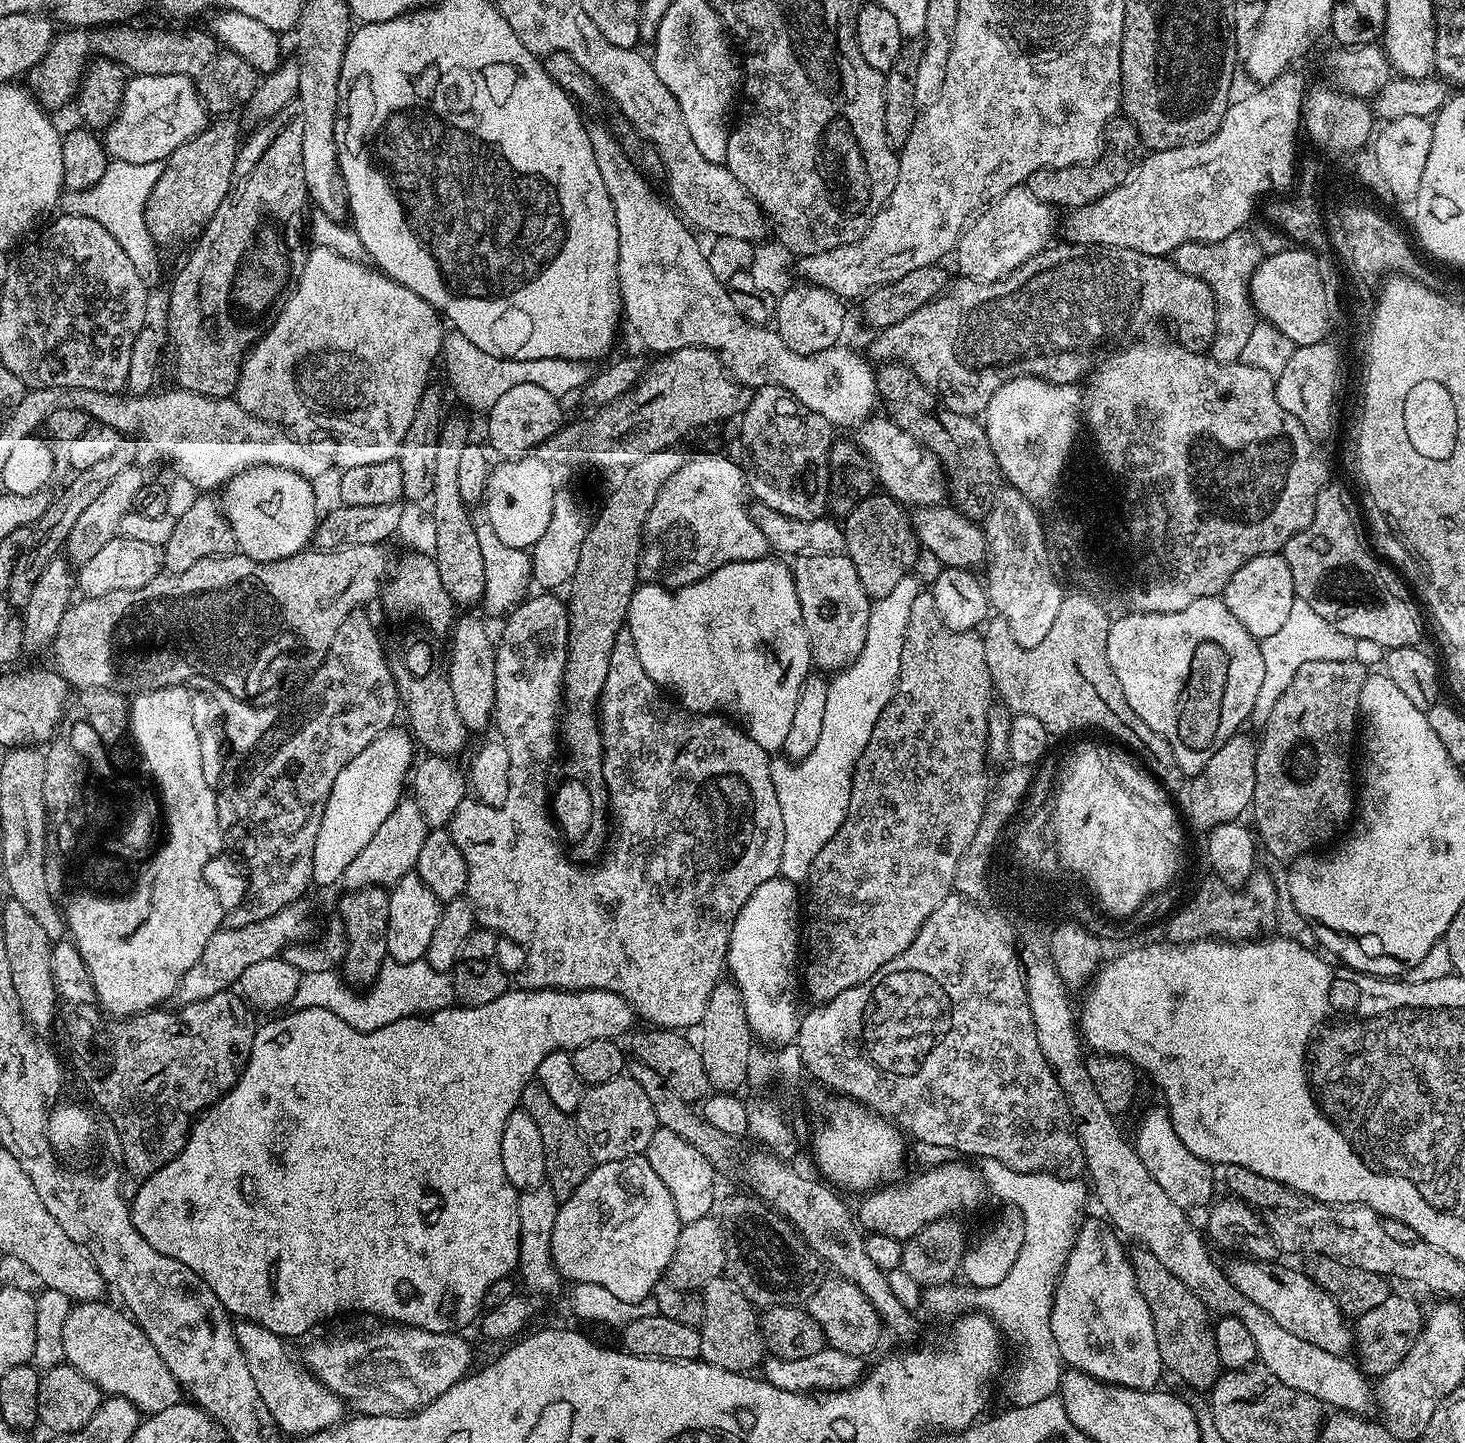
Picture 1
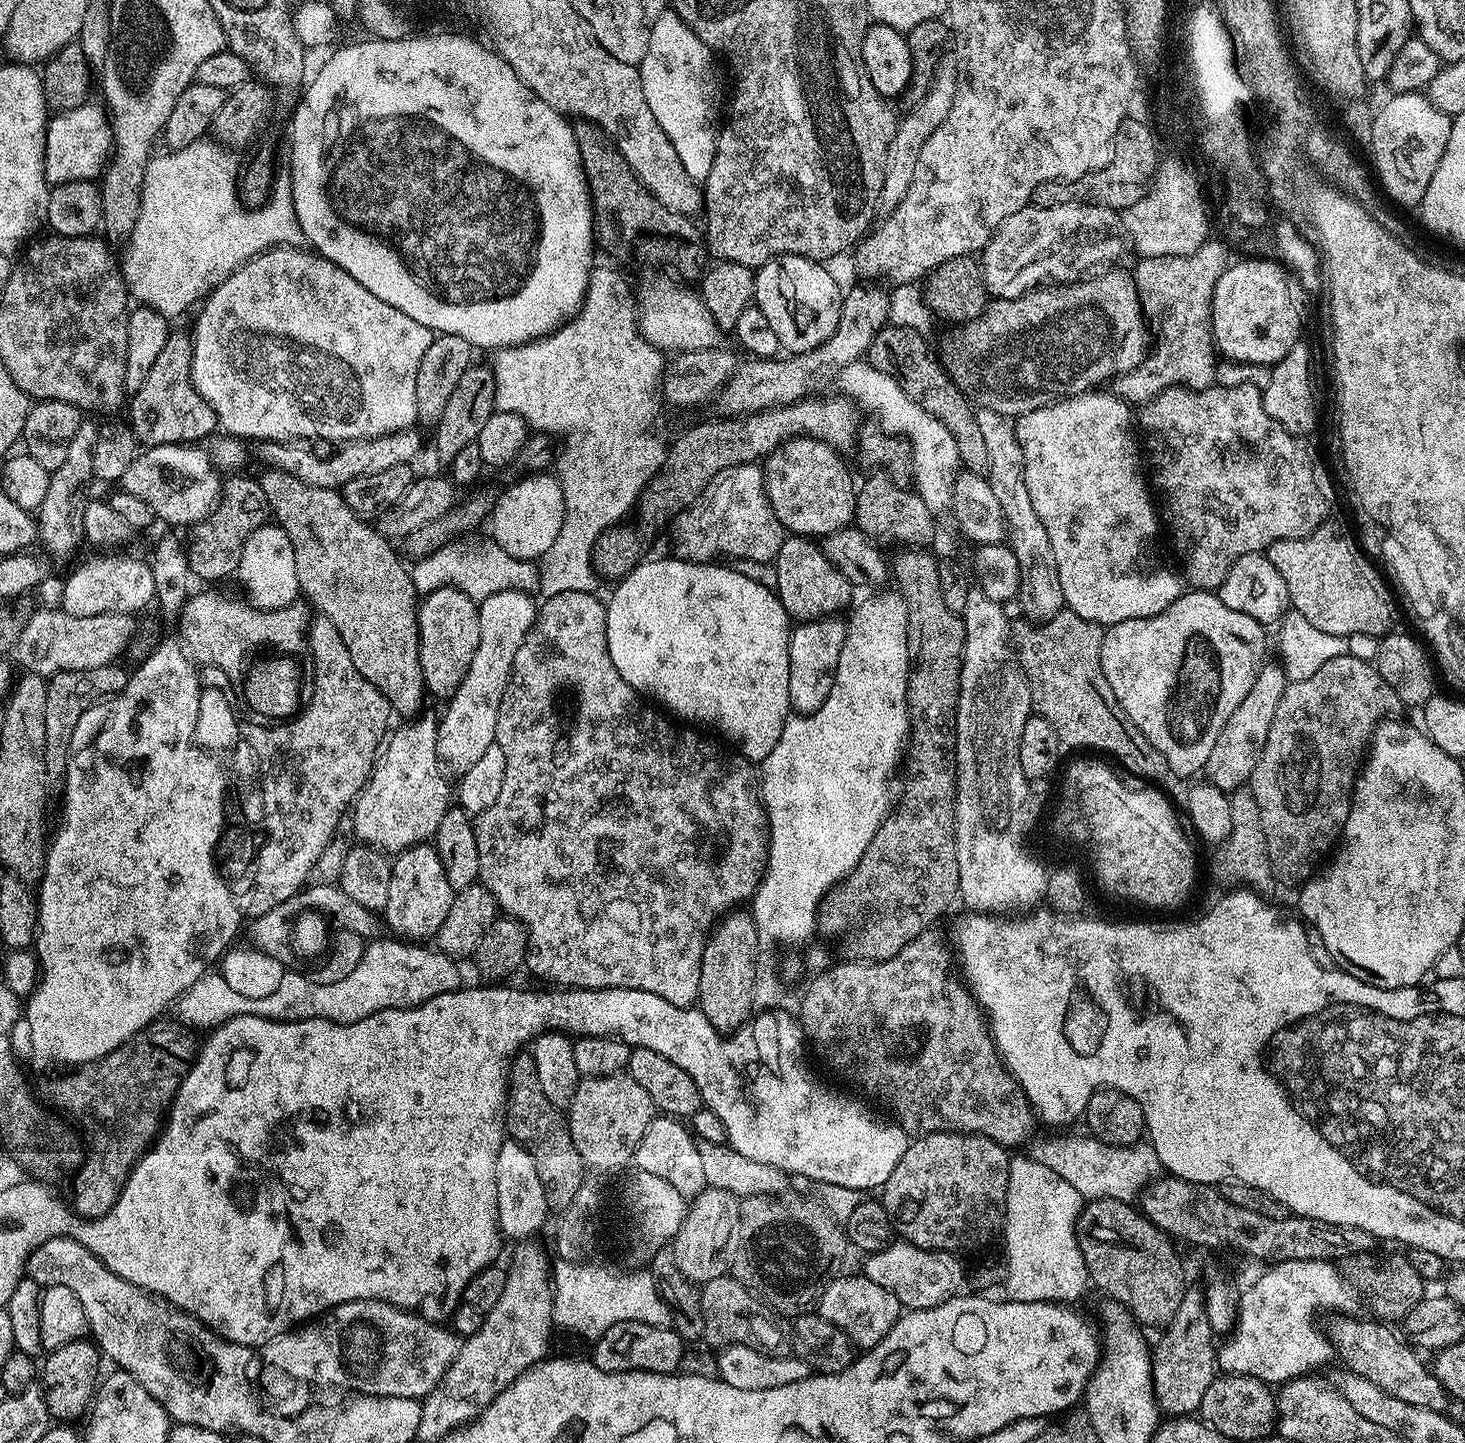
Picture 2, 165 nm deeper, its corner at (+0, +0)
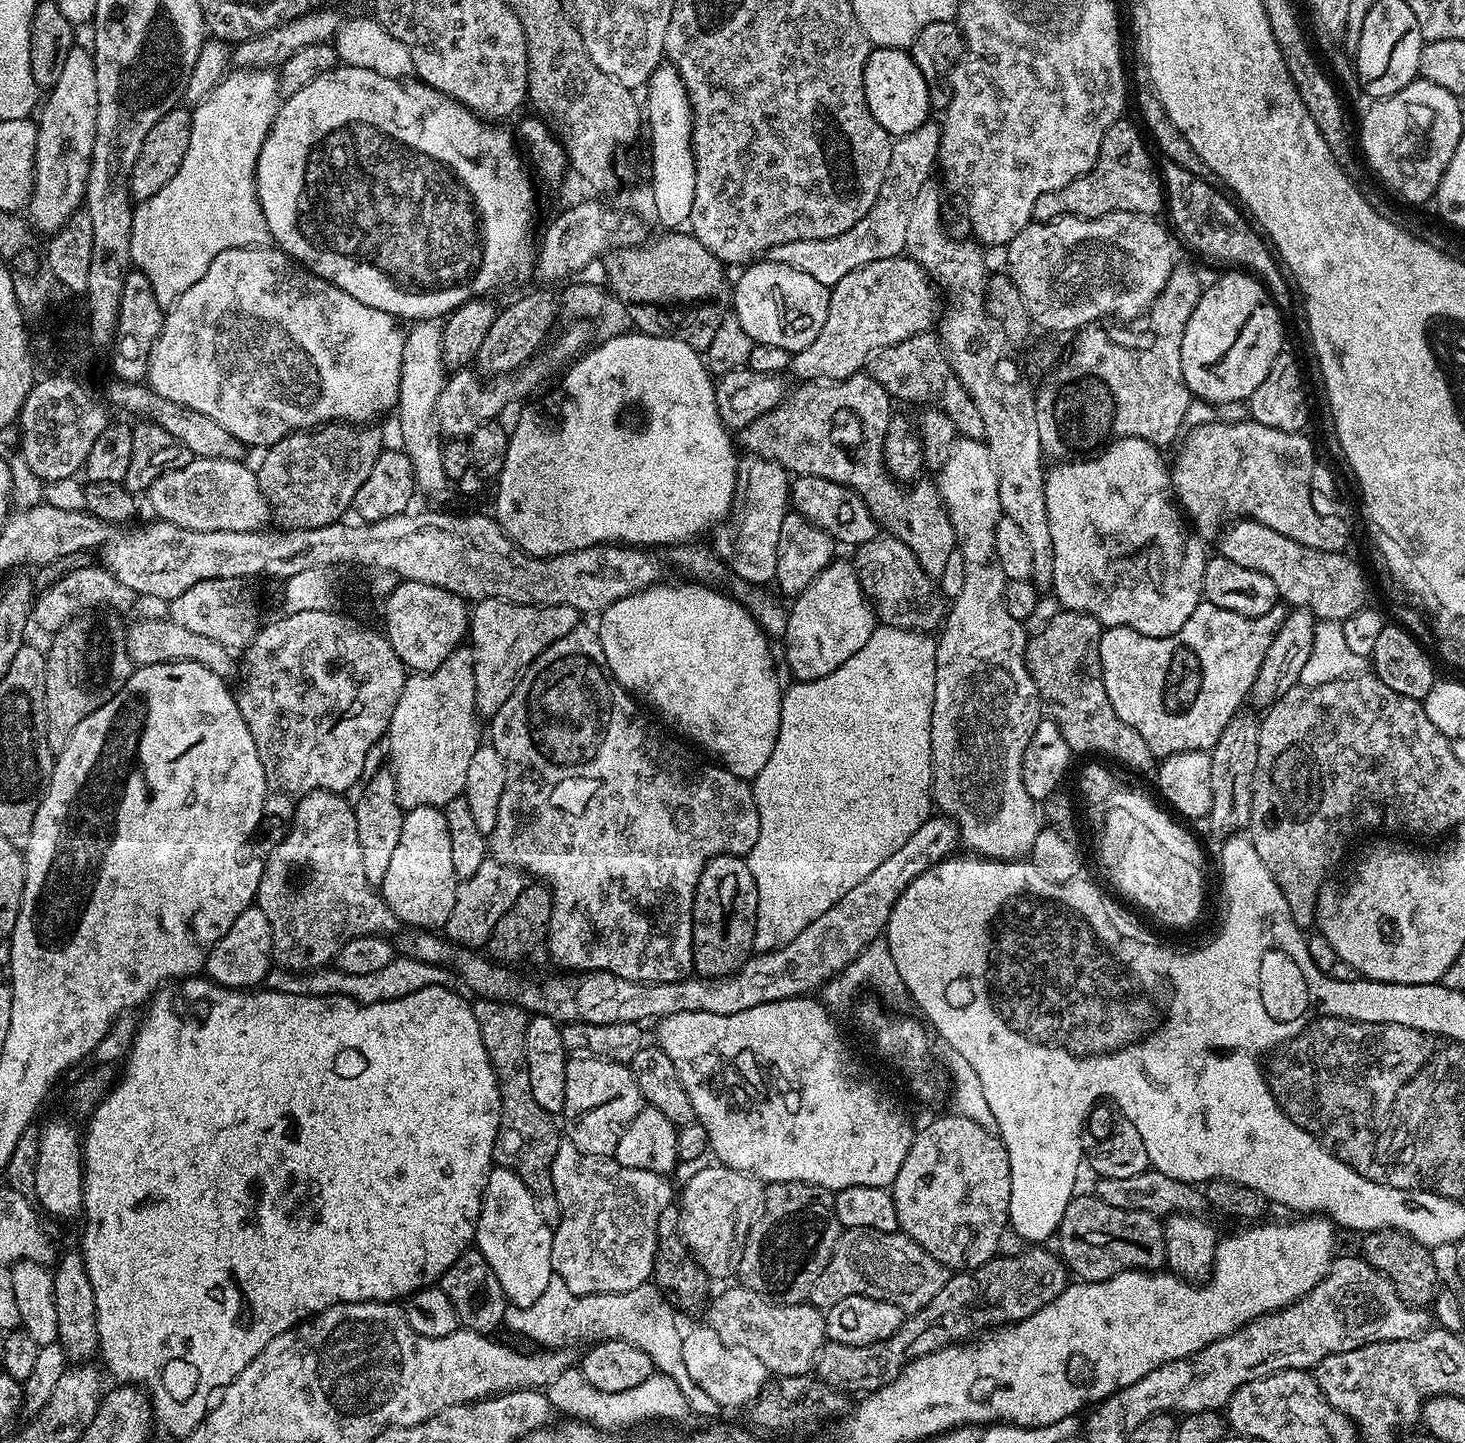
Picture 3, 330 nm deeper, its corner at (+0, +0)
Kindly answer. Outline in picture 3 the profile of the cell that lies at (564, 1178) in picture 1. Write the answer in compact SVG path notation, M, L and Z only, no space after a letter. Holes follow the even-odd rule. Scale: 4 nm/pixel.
M477 999L472 1013L482 1030L482 1042L490 1058L500 1091L500 1125L492 1151L493 1161L501 1168L514 1170L536 1200L544 1225L555 1229L560 1221L560 1207L552 1185L552 1163L558 1146L562 1143L558 1124L553 1113L542 1110L530 1090L530 1066L526 1066L526 1026L529 1013L518 1005L503 1000Z

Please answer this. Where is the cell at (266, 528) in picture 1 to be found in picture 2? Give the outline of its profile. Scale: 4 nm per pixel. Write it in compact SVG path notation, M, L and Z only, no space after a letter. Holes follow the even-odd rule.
M275 522L263 524L248 535L242 546L235 575L240 576L240 584L245 592L243 595L248 603L256 608L286 608L301 595L298 574L294 570L294 550L290 546L290 538L286 530L282 530Z

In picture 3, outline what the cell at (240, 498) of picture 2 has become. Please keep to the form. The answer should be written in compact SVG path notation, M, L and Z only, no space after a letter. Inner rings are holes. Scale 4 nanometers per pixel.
M333 422L309 428L303 432L292 432L277 444L270 445L263 453L260 465L254 471L258 478L258 486L266 498L273 521L277 520L281 529L317 528L333 524L335 520L345 519L349 515L354 494L358 494L362 482L378 462L378 454L385 451L384 436L378 429L367 423L349 424Z

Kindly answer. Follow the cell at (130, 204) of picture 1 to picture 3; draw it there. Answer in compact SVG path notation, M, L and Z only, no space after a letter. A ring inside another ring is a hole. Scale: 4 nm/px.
M241 68L229 71L224 79L213 86L208 91L207 96L191 109L192 125L190 126L190 138L192 141L186 150L186 158L182 158L182 166L178 166L178 174L174 174L174 178L170 178L170 182L166 182L166 186L162 186L162 190L158 190L158 194L154 194L148 200L139 201L132 213L132 233L130 234L132 264L135 271L146 274L146 278L150 278L150 286L154 286L154 294L158 298L161 308L165 310L171 308L172 303L179 296L186 294L186 290L190 290L190 286L194 286L194 282L198 282L198 278L202 278L202 274L206 274L210 262L214 262L214 258L218 258L218 254L222 254L222 250L255 248L269 243L268 227L260 209L260 199L256 197L256 163L260 157L262 142L268 137L268 132L271 130L272 123L276 117L276 109L280 107L281 103L280 77L273 69Z

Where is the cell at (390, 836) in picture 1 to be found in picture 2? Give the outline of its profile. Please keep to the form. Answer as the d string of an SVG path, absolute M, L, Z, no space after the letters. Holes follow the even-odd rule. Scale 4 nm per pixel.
M420 714L409 719L396 733L393 731L387 737L378 759L373 763L372 775L360 789L359 796L355 797L350 808L352 828L357 836L355 839L378 847L389 854L399 854L410 846L431 841L438 828L438 822L442 820L442 814L446 814L450 806L451 800L448 799L451 796L453 799L454 796L453 785L452 788L448 785L440 755L436 752L437 717L424 715Z

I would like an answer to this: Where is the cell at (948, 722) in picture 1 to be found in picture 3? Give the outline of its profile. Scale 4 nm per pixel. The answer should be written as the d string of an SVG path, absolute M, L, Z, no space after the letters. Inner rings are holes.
M864 370L855 372L845 380L804 382L799 387L793 396L791 393L766 414L753 416L750 426L739 429L739 447L745 453L778 462L789 474L826 478L854 490L866 502L877 525L887 535L906 542L906 546L914 550L914 558L918 558L922 570L926 570L928 576L938 578L942 570L946 570L950 554L957 551L954 526L950 522L944 499L940 497L939 487L933 481L931 484L927 478L921 478L911 486L905 486L889 474L884 464L886 430L890 426L890 418L894 415L892 397Z

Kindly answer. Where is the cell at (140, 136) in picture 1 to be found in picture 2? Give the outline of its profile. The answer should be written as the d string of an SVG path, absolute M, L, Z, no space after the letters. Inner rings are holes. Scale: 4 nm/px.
M85 102L77 108L56 112L45 130L45 178L49 185L74 180L95 181L103 173L112 150L112 126L107 111L99 103Z

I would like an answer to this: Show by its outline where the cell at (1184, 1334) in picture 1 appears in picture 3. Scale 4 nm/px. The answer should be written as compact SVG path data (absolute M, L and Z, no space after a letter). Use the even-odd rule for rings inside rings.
M1094 1194L1080 1195L1073 1195L1058 1229L1058 1252L1073 1277L1081 1281L1109 1280L1120 1272L1155 1272L1167 1265L1164 1226L1157 1217L1149 1212L1140 1212L1137 1208L1106 1206L1106 1202L1102 1202Z

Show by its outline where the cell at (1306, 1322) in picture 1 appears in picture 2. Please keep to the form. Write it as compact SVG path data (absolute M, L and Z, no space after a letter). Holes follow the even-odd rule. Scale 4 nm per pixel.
M1336 1316L1326 1327L1326 1335L1332 1344L1335 1355L1340 1356L1347 1371L1358 1374L1358 1378L1366 1378L1366 1382L1374 1382L1378 1390L1386 1390L1386 1394L1422 1407L1436 1411L1445 1409L1448 1395L1437 1379L1435 1373L1418 1358L1410 1348L1404 1348L1394 1333L1380 1324L1370 1324L1366 1320L1355 1320L1352 1316Z

